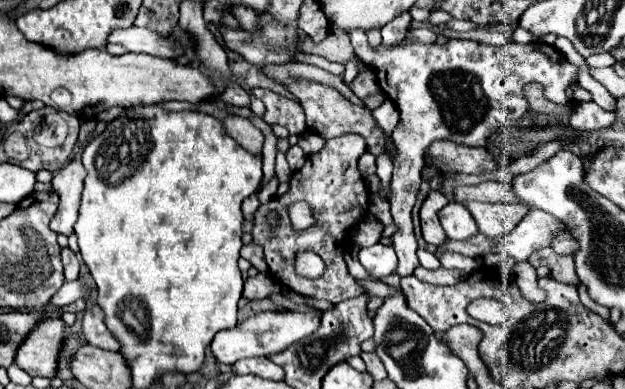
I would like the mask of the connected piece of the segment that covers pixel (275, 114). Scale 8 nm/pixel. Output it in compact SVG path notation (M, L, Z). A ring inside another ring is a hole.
M255 88L253 94L265 104L263 120L267 124L281 124L291 134L303 134L307 130L305 126L305 114L297 100L289 100L285 96L279 96L267 88Z

